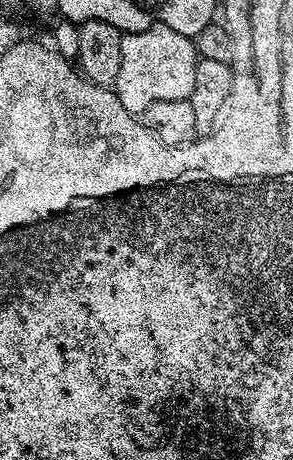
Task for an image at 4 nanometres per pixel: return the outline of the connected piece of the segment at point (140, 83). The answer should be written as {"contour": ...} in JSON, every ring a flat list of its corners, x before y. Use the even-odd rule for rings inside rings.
{"contour":[[155,22,154,27,143,26,141,31,123,34,120,45,120,77,116,84,116,94,120,105,127,113,135,117,141,116,156,101,180,101,189,99,196,85,196,69,200,58,195,40,184,33,176,33,176,29,168,29,163,23]]}

